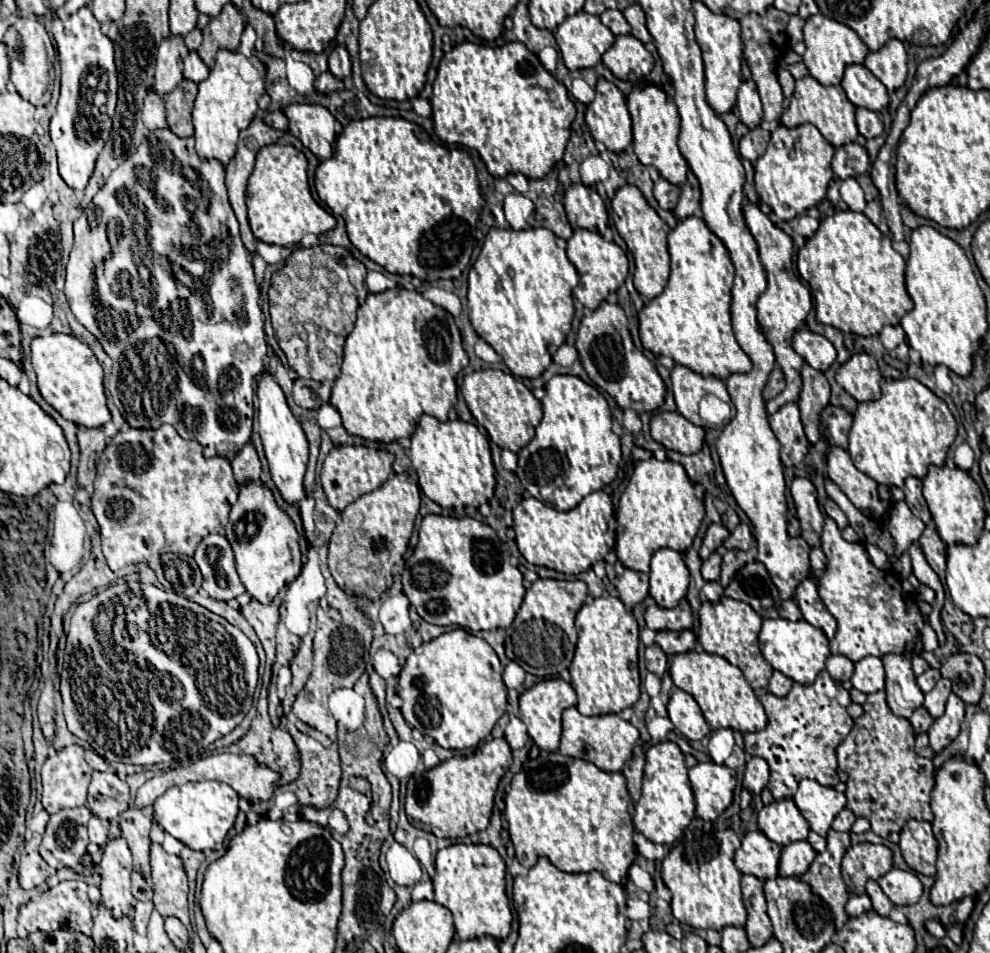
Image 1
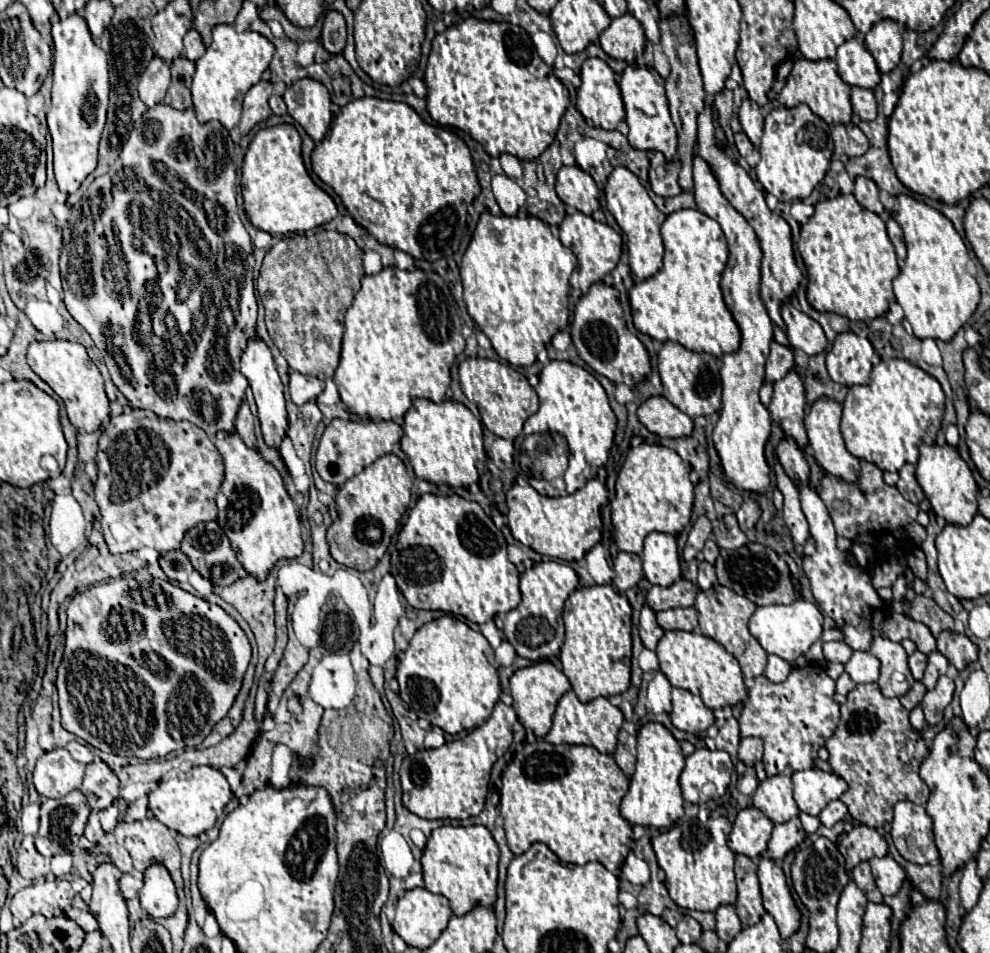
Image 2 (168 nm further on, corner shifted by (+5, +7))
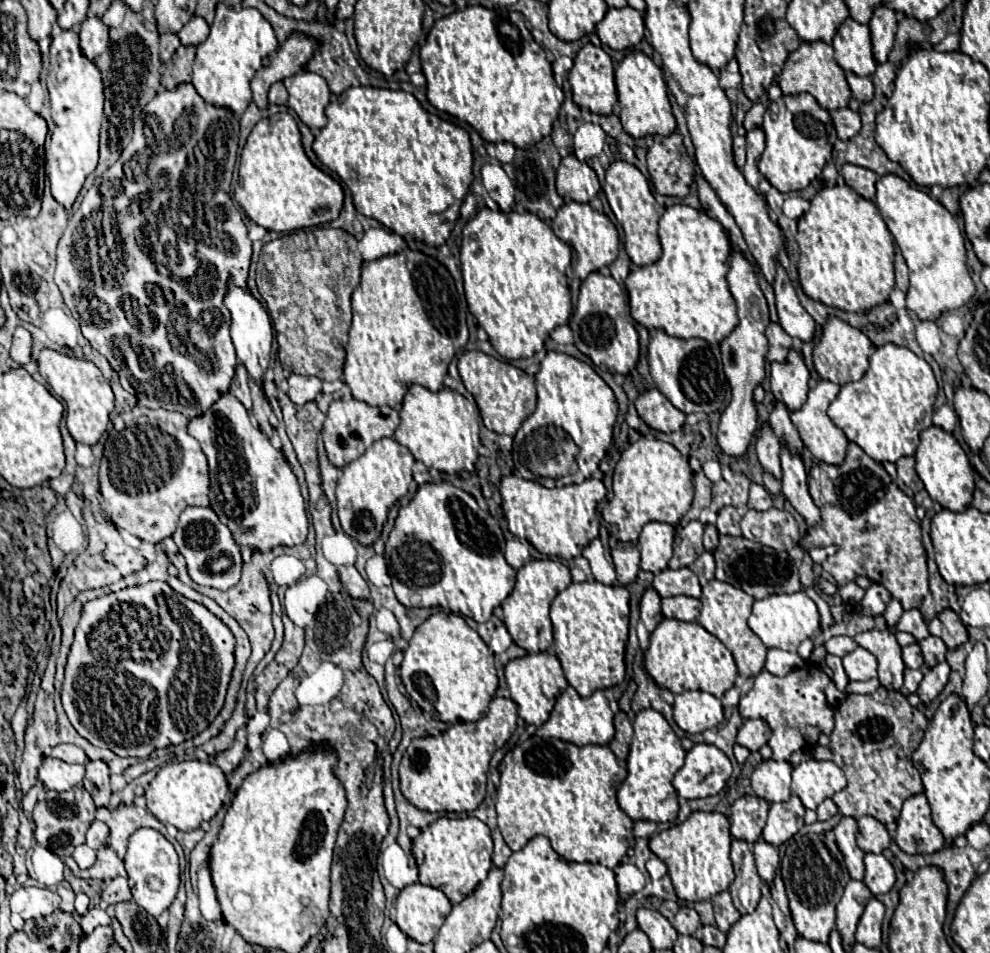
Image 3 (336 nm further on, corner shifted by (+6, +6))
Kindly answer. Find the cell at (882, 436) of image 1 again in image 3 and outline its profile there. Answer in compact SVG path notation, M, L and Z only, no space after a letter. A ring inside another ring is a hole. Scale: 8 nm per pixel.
M884 345L878 347L870 357L870 369L860 381L842 385L838 397L828 409L828 417L836 427L840 427L848 441L862 447L862 451L876 459L878 463L896 463L900 457L910 457L916 453L916 447L920 443L920 431L924 427L932 427L932 415L934 415L934 401L938 395L938 383L934 377L932 367L916 357L910 349L898 347L898 345Z

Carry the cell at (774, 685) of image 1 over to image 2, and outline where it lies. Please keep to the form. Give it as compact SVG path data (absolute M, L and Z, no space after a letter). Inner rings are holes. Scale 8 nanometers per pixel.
M771 654L771 656L769 656L769 662L767 662L767 668L765 668L765 676L767 676L771 682L783 682L783 680L789 676L791 668L793 668L793 666L791 666L787 660Z

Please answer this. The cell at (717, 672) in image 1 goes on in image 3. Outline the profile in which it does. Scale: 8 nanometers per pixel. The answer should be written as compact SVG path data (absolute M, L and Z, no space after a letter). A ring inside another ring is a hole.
M662 619L654 633L650 635L650 647L644 655L646 671L656 681L656 685L672 691L682 693L684 689L698 689L718 699L734 687L738 669L732 659L732 653L704 627L698 623L684 623L678 619Z

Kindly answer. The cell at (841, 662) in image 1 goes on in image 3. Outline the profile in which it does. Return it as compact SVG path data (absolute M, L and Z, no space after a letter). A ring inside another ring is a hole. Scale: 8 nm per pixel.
M830 637L826 641L826 651L830 655L836 655L836 657L844 657L848 653L852 653L858 645L854 643L852 637Z

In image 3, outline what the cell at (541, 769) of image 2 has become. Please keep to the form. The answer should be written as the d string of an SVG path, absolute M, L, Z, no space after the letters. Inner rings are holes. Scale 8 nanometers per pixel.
M538 735L520 743L506 759L506 767L500 773L500 787L496 797L498 827L506 845L512 851L520 851L526 841L536 835L550 839L552 849L566 861L576 863L600 863L608 869L614 869L630 845L634 843L632 825L634 821L618 807L616 791L626 779L626 769L620 767L618 759L608 745L586 745L578 747L560 739L542 739Z

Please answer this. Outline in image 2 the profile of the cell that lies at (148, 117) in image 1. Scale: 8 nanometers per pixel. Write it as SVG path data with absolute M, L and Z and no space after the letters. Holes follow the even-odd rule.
M155 56L139 80L139 96L151 108L165 98L165 92L171 82L169 62Z

